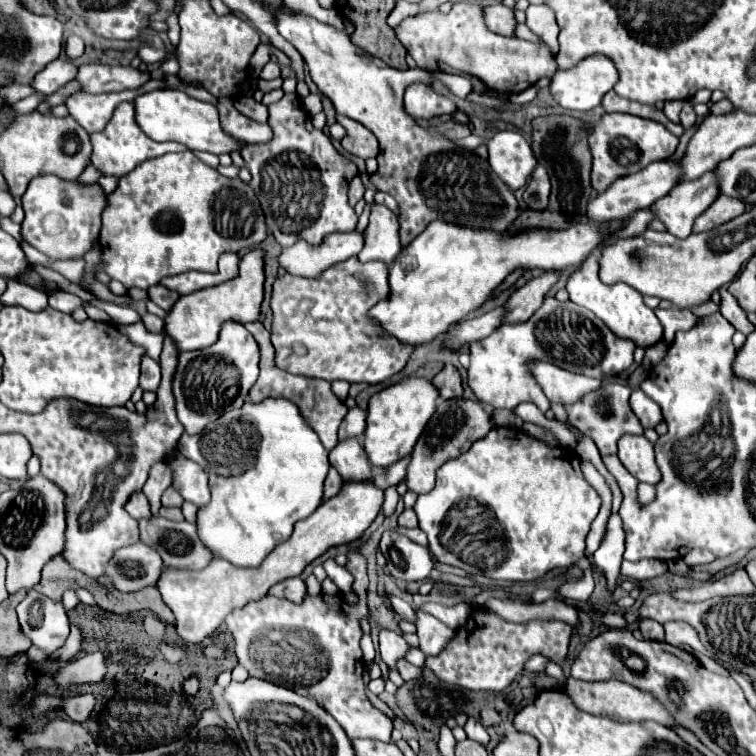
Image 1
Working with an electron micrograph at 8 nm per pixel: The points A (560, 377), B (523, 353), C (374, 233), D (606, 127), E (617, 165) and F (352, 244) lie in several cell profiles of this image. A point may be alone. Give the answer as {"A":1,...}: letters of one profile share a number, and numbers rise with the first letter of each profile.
{"A":1,"B":2,"C":3,"D":4,"E":4,"F":5}

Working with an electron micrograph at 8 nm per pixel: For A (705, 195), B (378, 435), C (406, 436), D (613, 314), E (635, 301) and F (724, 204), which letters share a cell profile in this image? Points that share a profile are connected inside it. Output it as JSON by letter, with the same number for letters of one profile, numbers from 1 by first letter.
{"A":1,"B":2,"C":2,"D":3,"E":3,"F":4}

